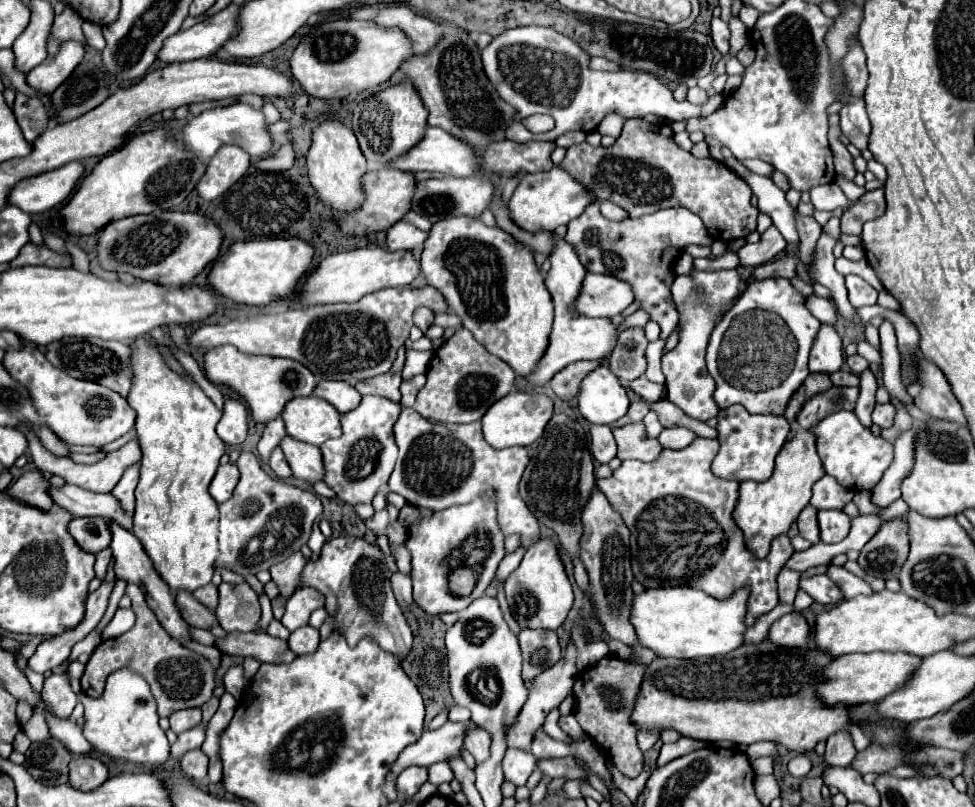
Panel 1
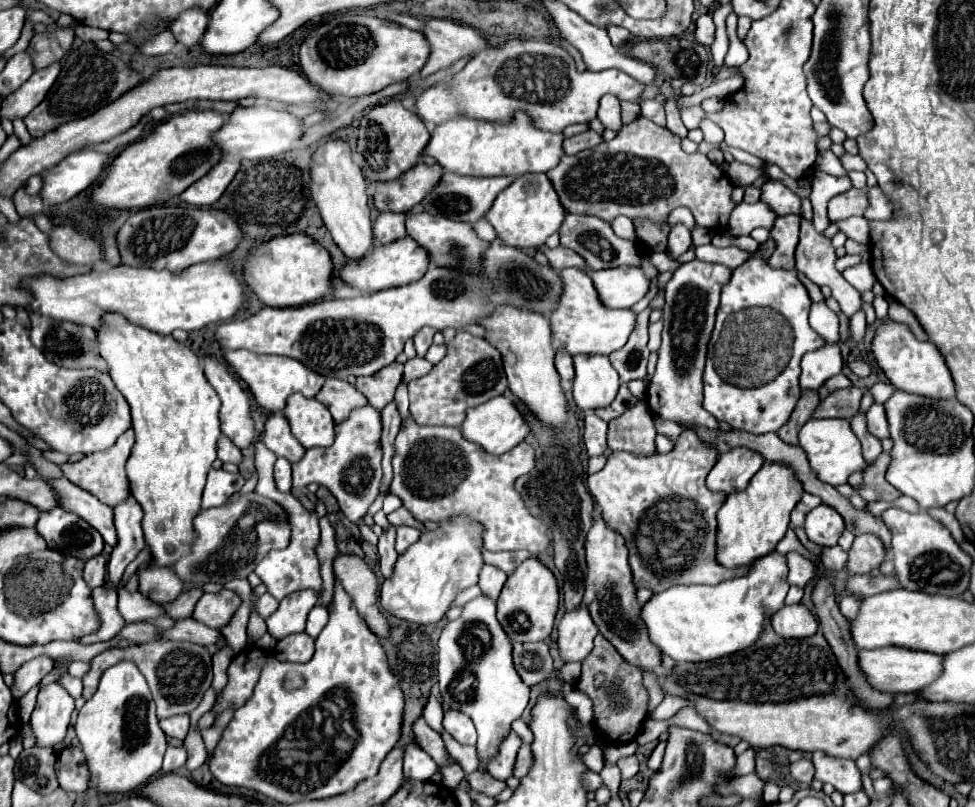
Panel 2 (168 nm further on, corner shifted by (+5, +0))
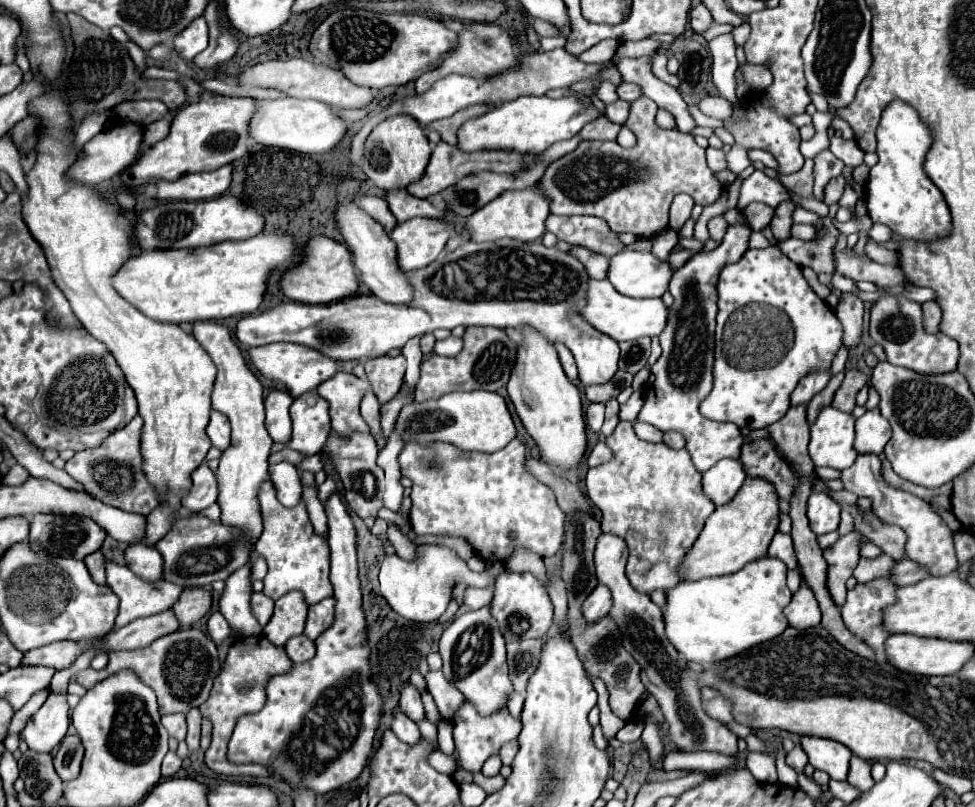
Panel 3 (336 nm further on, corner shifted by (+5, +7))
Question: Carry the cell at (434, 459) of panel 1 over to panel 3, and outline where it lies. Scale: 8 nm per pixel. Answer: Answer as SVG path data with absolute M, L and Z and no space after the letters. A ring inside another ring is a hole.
M512 439L496 453L462 453L448 443L434 443L428 449L418 443L406 443L400 457L402 475L412 479L410 525L416 535L448 535L470 543L474 555L486 563L506 563L516 547L524 547L540 557L552 557L564 543L564 513L556 503L554 491L530 475L524 467L526 449Z

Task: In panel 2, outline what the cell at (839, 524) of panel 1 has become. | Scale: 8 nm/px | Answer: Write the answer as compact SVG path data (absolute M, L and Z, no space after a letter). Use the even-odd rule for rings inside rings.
M820 504L808 516L804 530L808 538L818 546L836 546L838 538L844 532L844 520L834 512L834 508Z

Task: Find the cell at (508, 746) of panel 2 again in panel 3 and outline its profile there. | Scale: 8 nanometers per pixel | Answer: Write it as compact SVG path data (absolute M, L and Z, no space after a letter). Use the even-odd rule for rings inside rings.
M464 701L462 709L458 709L458 717L454 717L452 721L454 727L454 743L456 743L456 751L458 751L458 759L460 759L460 767L470 771L470 773L478 773L482 769L482 763L496 755L500 751L500 747L506 741L512 741L518 737L522 725L520 719L514 719L508 709L500 709L496 715L490 717L482 717L478 715L478 711L474 709L474 705L470 705L468 701Z

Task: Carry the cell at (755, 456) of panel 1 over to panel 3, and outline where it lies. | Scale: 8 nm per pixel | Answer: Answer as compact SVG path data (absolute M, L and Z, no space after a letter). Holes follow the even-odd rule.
M722 459L712 469L702 475L702 491L716 503L716 507L726 505L742 487L746 473L740 461Z

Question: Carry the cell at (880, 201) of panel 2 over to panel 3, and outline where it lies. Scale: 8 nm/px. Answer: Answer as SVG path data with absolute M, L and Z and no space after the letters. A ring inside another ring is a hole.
M894 99L884 111L876 131L880 161L870 169L866 183L866 207L874 223L888 225L904 239L936 241L950 235L950 209L942 191L924 173L924 160L930 149L930 125L926 125L918 111L902 99Z

